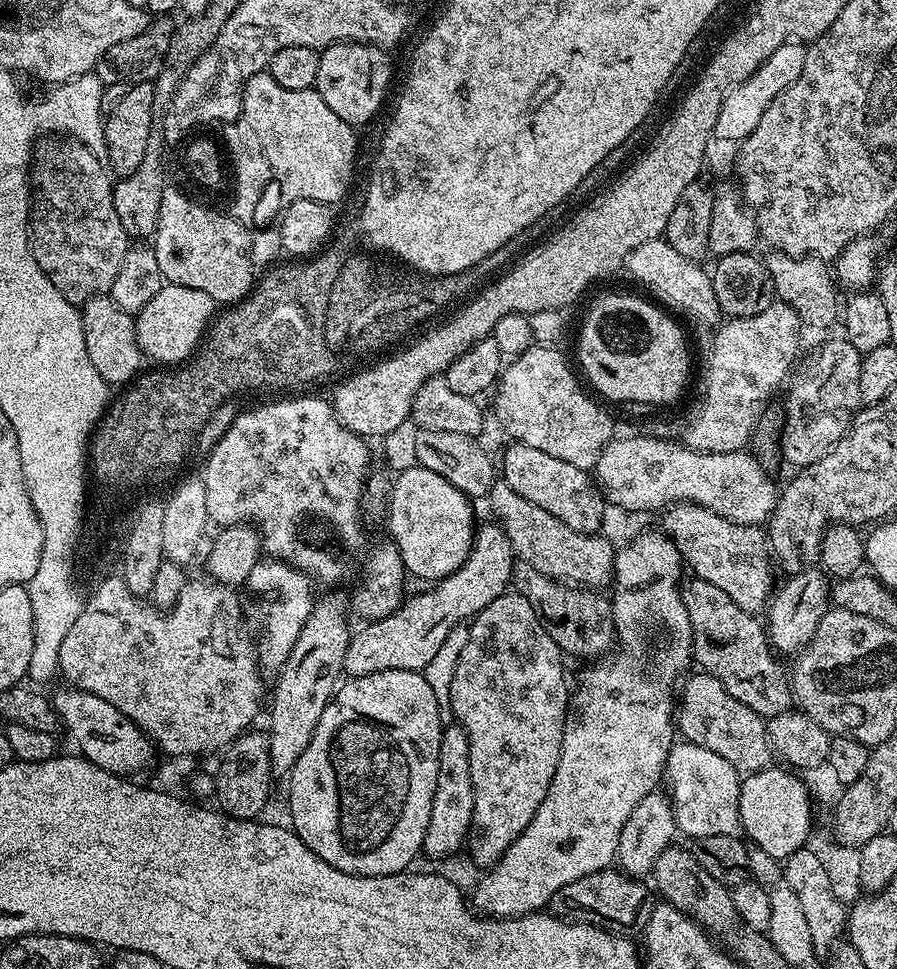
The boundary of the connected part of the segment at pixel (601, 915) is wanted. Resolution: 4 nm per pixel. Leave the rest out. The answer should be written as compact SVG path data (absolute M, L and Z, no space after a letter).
M619 870L586 874L586 878L578 878L578 882L570 882L565 888L558 890L558 894L552 896L550 908L555 915L562 918L568 914L569 904L576 912L588 911L595 914L592 917L593 921L598 923L599 927L607 928L609 932L639 933L648 925L648 919L654 907L654 900L648 897L649 885L645 884Z

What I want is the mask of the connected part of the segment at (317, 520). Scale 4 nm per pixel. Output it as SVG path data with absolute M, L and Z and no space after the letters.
M300 394L295 398L276 398L271 402L260 402L257 408L241 411L240 415L234 418L230 430L222 434L222 438L214 446L214 450L209 452L203 461L204 472L202 479L206 486L206 510L209 521L216 526L231 526L243 524L254 526L260 533L260 542L263 551L271 559L283 560L291 568L296 568L299 572L305 572L311 576L313 581L324 584L336 584L352 568L352 563L364 552L364 547L368 544L368 536L364 533L364 524L360 521L360 508L365 499L365 481L368 479L370 467L368 467L368 444L365 437L359 436L356 432L351 432L348 427L341 424L336 416L336 411L332 409L331 403L327 399L319 400L313 394Z

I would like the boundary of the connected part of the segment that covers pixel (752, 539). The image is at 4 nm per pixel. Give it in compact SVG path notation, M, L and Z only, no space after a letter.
M673 504L663 516L663 531L676 544L683 563L692 564L695 579L710 582L710 586L718 586L718 590L726 590L742 610L753 614L765 611L774 591L774 564L761 525L735 524L697 504Z

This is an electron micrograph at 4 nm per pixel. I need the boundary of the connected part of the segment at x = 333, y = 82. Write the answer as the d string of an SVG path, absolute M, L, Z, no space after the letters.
M344 40L320 52L315 90L342 122L359 126L375 118L392 84L392 60L388 55L379 44L362 44L359 40Z

